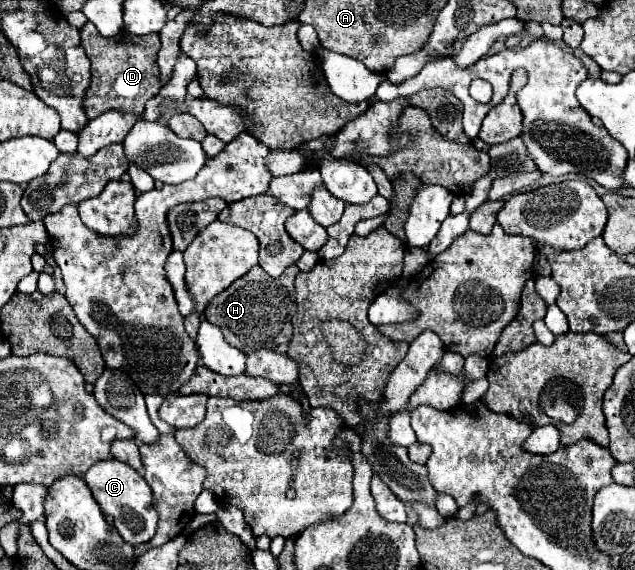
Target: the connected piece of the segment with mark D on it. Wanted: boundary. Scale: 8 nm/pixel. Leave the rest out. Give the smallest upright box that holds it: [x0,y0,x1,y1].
[81,22,161,120]

